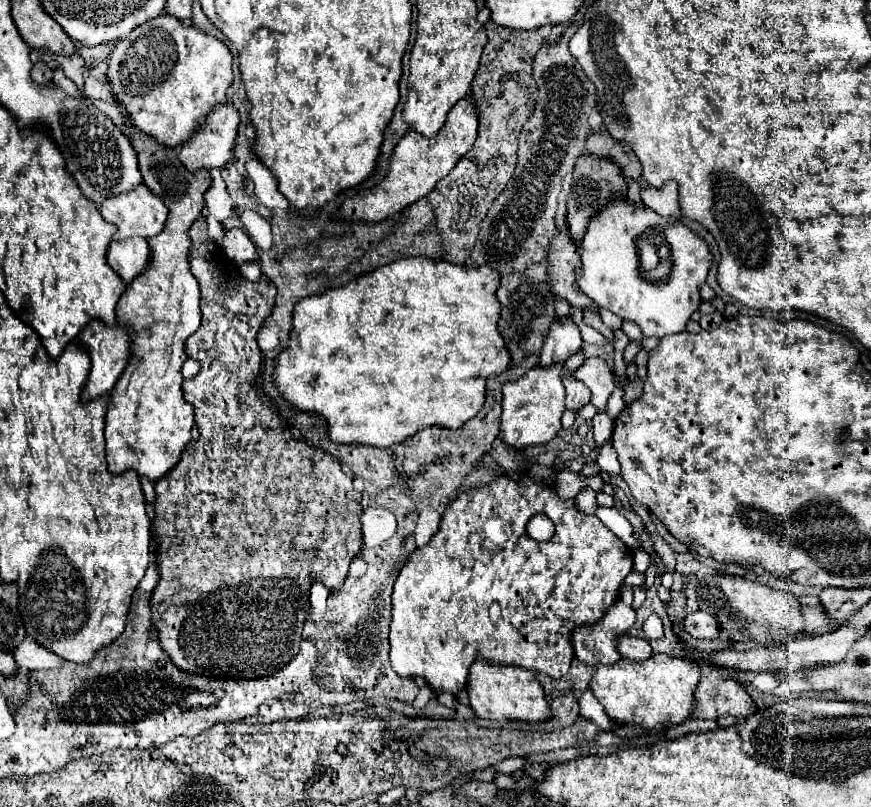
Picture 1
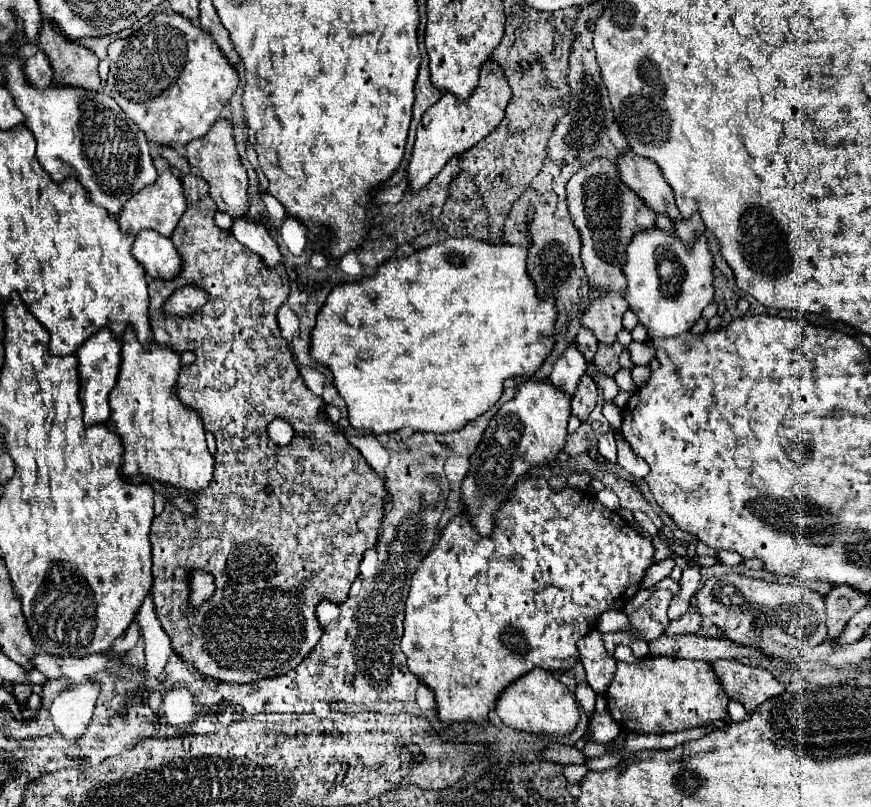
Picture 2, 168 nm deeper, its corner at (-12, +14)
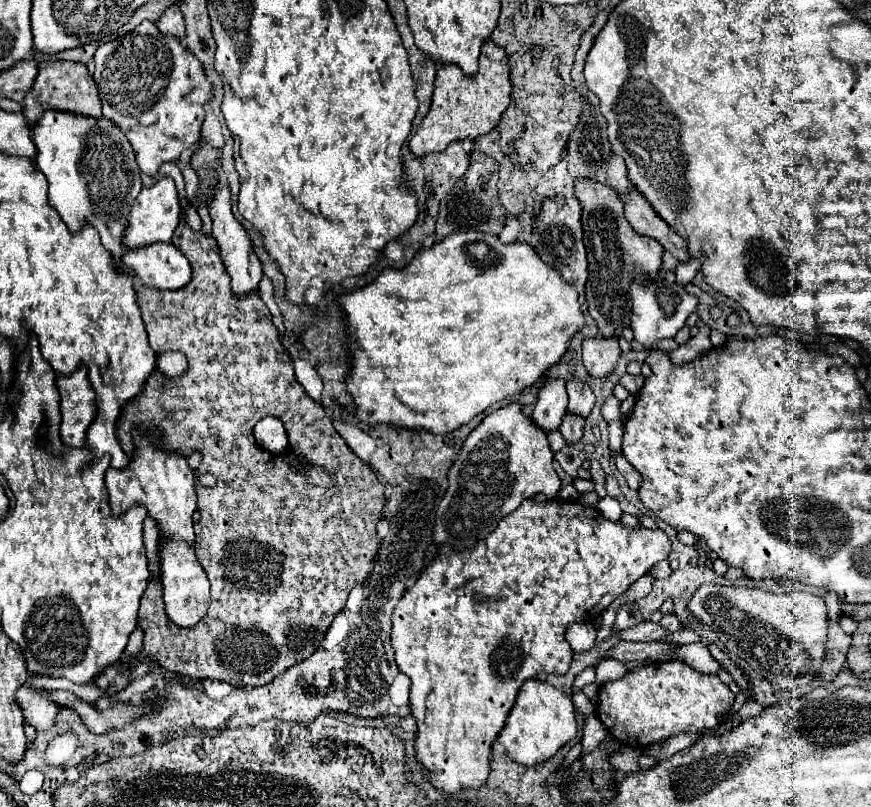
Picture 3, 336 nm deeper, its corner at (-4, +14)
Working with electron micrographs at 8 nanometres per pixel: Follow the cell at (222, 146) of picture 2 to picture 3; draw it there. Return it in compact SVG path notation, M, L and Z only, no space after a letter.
M228 184L220 186L220 192L216 192L216 200L212 200L212 204L208 204L208 210L210 210L210 218L212 218L212 236L216 238L216 242L220 246L220 254L222 254L224 266L226 266L226 270L232 276L234 294L246 294L250 290L256 290L258 282L262 278L262 264L260 264L258 256L254 254L252 240L250 240L248 232L244 230L244 226L232 214L230 186Z

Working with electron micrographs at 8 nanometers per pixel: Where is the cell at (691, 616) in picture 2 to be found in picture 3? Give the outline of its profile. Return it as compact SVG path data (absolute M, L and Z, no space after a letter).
M650 620L632 626L628 630L622 630L618 636L622 640L638 640L638 642L654 642L654 640L664 640L670 632L662 624L654 624Z

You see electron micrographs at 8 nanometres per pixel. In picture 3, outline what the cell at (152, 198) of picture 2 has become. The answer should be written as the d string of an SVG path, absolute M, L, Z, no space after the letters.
M170 176L158 180L154 186L150 188L142 188L142 192L136 196L132 208L130 208L130 216L128 216L128 224L122 236L122 244L128 248L136 248L136 246L144 246L144 244L154 244L154 242L170 242L172 234L178 226L180 220L180 202L178 202L178 192L174 186L174 180Z

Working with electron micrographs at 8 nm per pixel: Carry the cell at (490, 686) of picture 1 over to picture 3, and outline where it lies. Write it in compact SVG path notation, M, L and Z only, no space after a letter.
M526 680L516 696L516 702L506 718L502 732L498 734L498 742L506 748L508 756L524 766L534 766L538 762L548 760L576 736L576 712L572 700L560 692L558 688L538 682Z

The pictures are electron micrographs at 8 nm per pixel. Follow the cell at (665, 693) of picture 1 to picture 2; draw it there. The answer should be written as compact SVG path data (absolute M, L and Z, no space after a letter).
M666 656L644 658L638 664L618 662L616 674L606 690L608 712L616 720L616 724L626 734L664 734L676 730L688 730L696 726L706 726L714 720L724 720L728 716L728 696L720 686L716 672L712 672L710 664L694 662L694 660L668 660Z

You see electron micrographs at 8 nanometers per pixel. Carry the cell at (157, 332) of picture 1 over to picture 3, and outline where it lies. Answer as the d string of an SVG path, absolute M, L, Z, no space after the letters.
M136 426L132 428L134 440L134 456L130 464L122 470L108 468L106 470L106 488L110 494L112 514L118 516L126 512L130 506L142 504L148 508L148 516L158 522L160 528L160 570L164 584L164 604L166 614L180 628L190 628L206 616L210 604L210 584L204 568L200 566L192 542L192 514L196 510L196 470L190 468L188 458L180 452L164 448L164 436L156 428L152 432L140 432Z

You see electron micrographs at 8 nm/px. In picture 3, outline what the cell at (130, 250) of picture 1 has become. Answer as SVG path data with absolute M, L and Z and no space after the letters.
M160 242L144 248L126 248L122 262L146 286L158 290L184 288L192 276L186 256L174 244Z

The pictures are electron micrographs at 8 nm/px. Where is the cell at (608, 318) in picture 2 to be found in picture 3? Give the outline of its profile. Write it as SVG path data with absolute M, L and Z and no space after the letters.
M592 338L592 340L582 340L582 360L592 376L606 376L614 370L616 360L620 356L620 346L618 340L604 340L604 338Z

